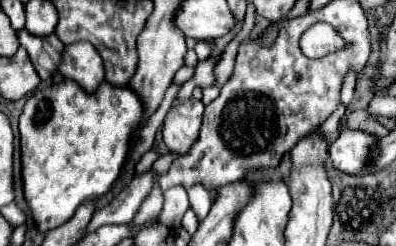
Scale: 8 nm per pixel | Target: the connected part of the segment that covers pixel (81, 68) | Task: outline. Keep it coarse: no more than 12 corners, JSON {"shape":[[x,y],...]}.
{"shape":[[89,42],[67,46],[59,72],[89,94],[105,82]]}

